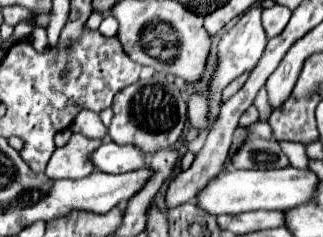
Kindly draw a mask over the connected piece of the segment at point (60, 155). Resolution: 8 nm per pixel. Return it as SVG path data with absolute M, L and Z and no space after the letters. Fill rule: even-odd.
M73 134L65 146L53 152L45 176L49 176L51 180L63 180L63 178L77 180L89 176L95 170L89 164L89 152L95 152L99 144L101 140L91 140L81 134Z

